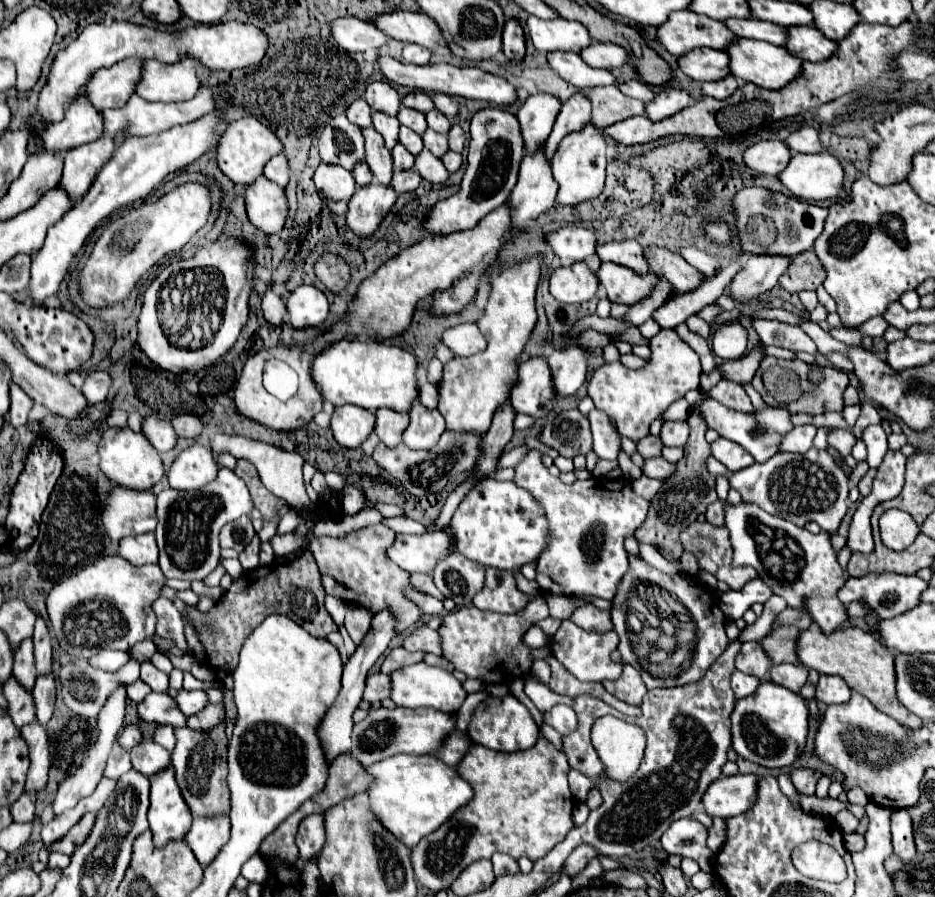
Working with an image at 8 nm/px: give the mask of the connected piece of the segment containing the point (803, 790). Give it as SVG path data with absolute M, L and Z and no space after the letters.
M800 768L800 770L794 770L790 774L792 778L792 784L794 788L798 790L798 794L806 794L806 796L812 796L814 794L814 788L816 788L816 782L822 774L816 772L816 770L806 770L806 768Z

